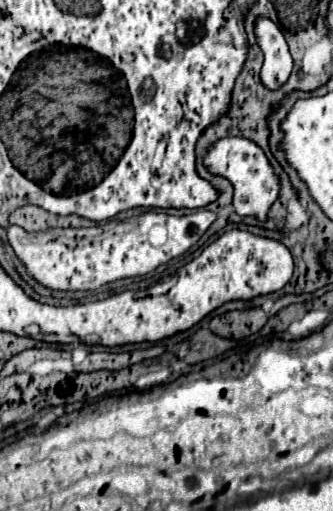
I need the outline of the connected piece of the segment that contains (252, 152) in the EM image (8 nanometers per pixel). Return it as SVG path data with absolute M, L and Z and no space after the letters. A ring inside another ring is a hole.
M226 137L220 139L204 159L206 167L212 173L218 173L234 185L234 207L240 217L254 217L258 221L268 219L270 207L280 195L280 177L276 175L272 163L268 161L264 149L246 137Z

